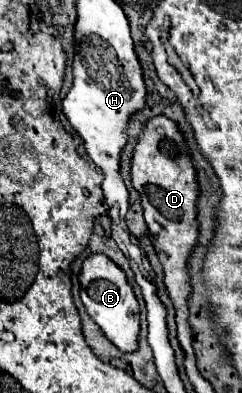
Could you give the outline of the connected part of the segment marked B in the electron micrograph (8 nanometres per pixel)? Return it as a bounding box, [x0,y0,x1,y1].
[79,254,139,352]

